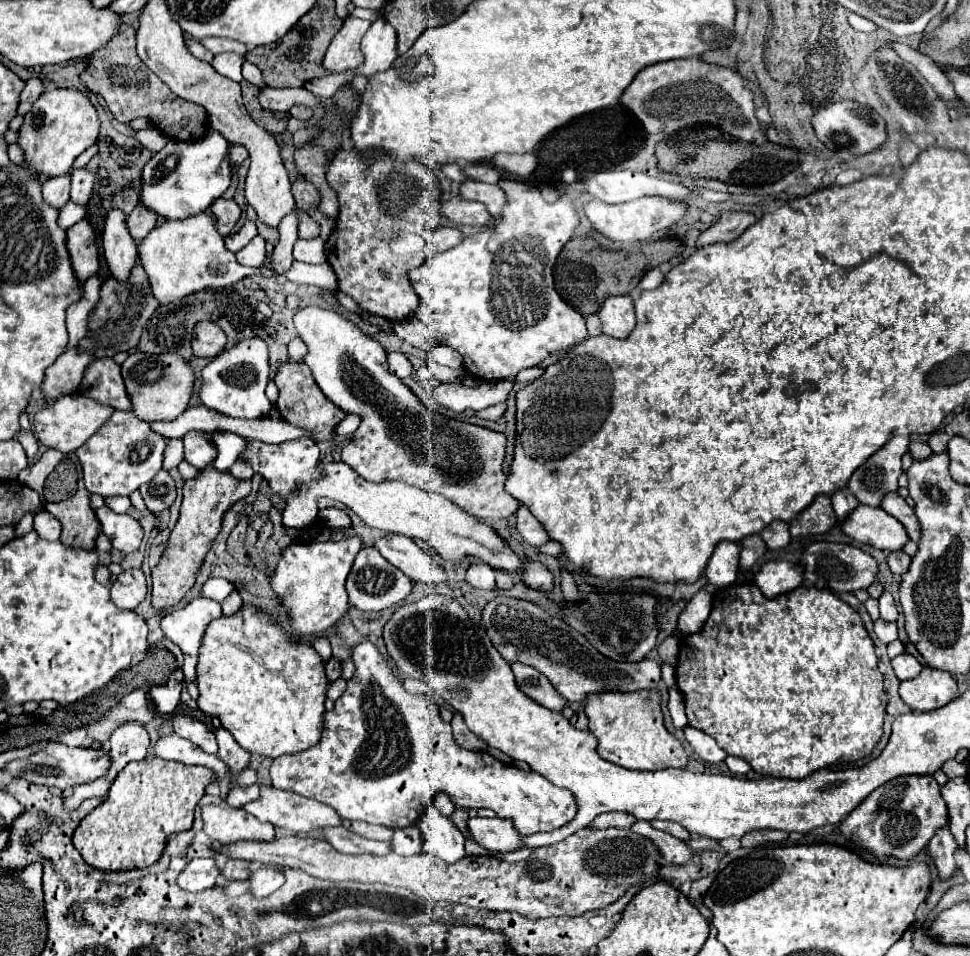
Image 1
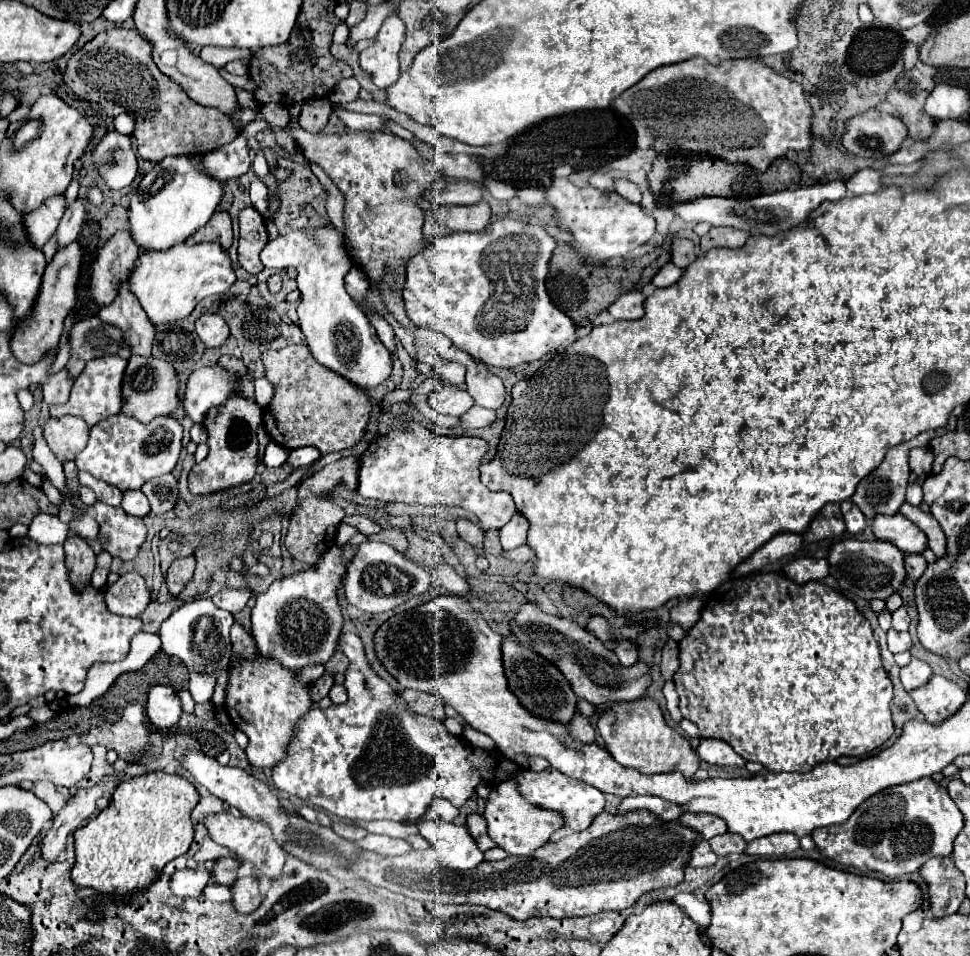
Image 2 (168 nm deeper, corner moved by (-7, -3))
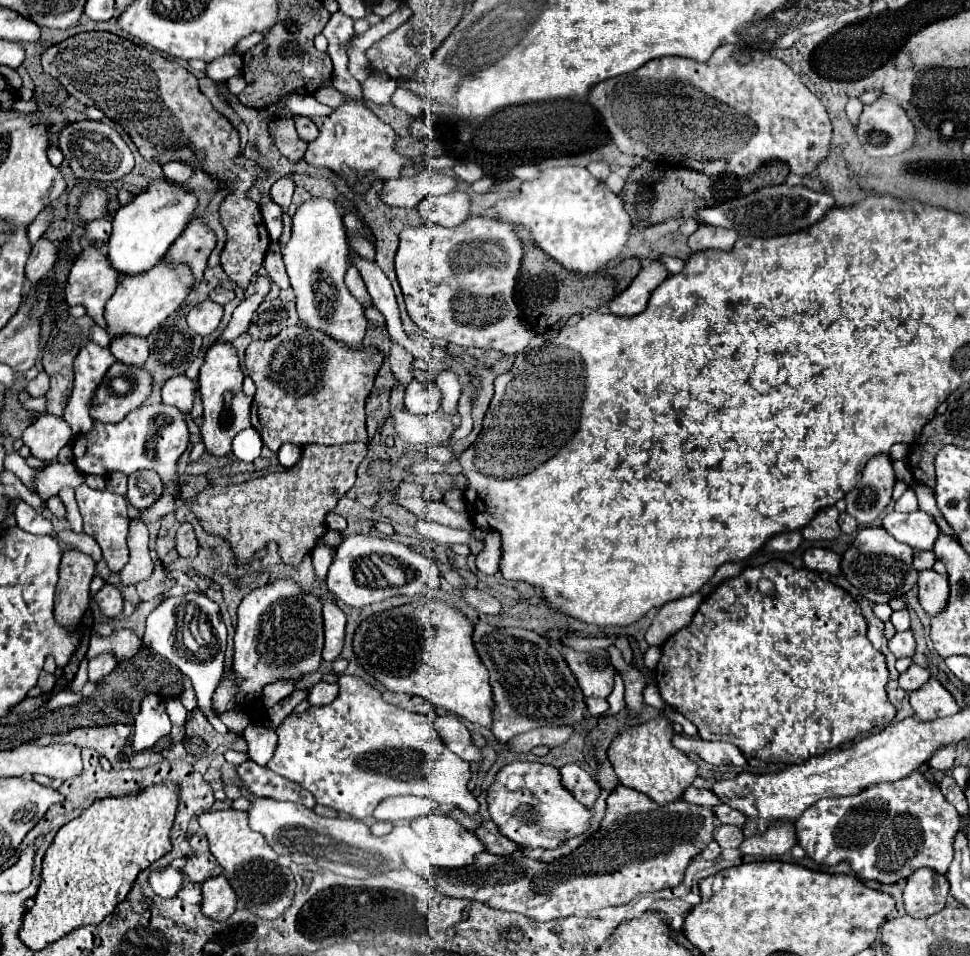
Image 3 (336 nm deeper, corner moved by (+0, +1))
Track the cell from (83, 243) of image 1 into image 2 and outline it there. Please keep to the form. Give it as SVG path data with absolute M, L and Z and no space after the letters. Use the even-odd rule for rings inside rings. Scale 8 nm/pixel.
M75 240L67 246L63 246L53 256L53 260L47 264L47 270L45 270L45 276L43 276L43 286L41 286L41 292L39 292L39 302L37 302L37 308L35 308L37 314L31 316L27 322L23 322L19 326L13 340L11 340L11 350L13 350L15 358L19 358L19 362L25 362L25 364L37 362L43 354L47 354L51 348L55 348L59 344L63 320L77 302L81 260L83 260L83 248L81 248L79 240Z

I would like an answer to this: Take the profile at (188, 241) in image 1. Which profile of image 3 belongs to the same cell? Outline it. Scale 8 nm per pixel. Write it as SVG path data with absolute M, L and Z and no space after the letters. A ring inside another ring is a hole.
M160 260L156 268L148 274L140 274L140 278L122 278L114 296L106 302L104 318L108 338L120 336L140 336L146 338L158 324L162 324L188 296L192 286L192 272L186 266L178 266L166 260Z

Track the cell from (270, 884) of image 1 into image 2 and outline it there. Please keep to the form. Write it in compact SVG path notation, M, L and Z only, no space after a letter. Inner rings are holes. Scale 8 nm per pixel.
M239 878L233 884L233 904L241 914L255 910L261 902L263 902L263 896L259 890L259 880Z

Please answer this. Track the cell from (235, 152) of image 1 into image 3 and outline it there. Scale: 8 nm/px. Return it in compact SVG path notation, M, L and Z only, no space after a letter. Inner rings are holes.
M166 162L162 166L162 170L164 170L164 176L168 178L168 182L172 182L172 184L184 184L194 172L194 168L184 162Z

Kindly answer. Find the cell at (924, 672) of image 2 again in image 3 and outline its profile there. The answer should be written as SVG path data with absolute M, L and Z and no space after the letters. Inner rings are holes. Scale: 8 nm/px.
M912 664L904 674L900 674L900 686L906 692L916 692L920 686L924 686L928 682L928 678L930 678L928 670Z

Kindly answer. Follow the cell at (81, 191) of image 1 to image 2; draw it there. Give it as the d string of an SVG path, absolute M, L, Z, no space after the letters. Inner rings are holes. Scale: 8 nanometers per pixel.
M75 198L75 200L67 206L67 210L65 210L65 214L63 214L61 222L59 222L59 228L57 228L59 248L79 238L83 220L85 220L85 200Z

